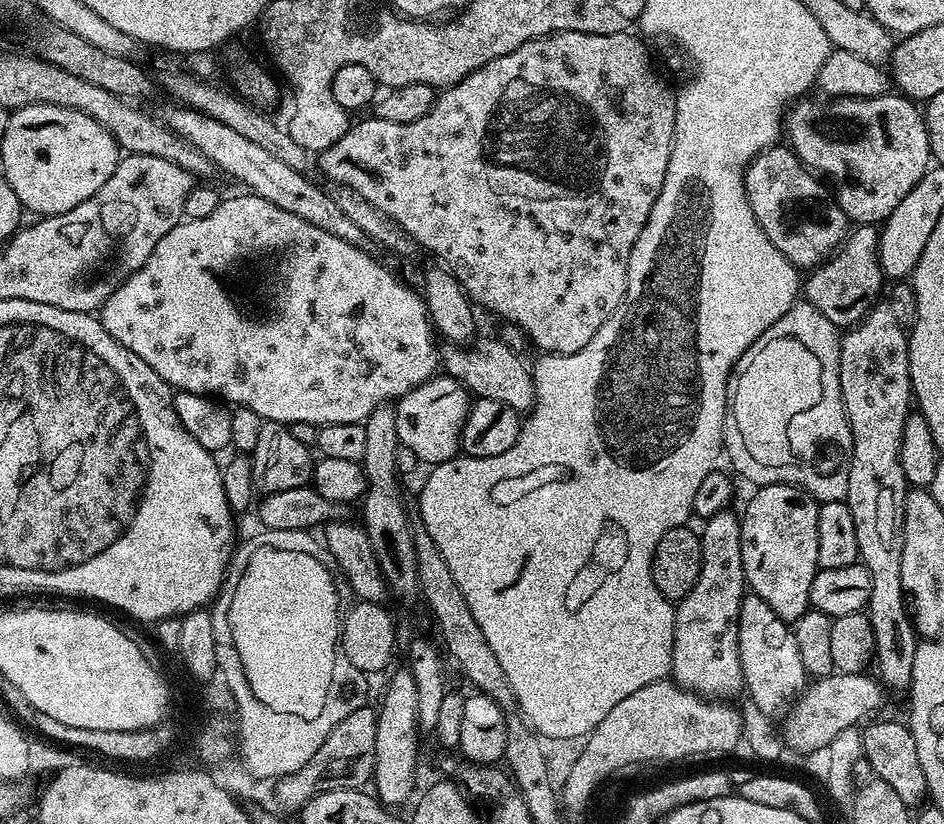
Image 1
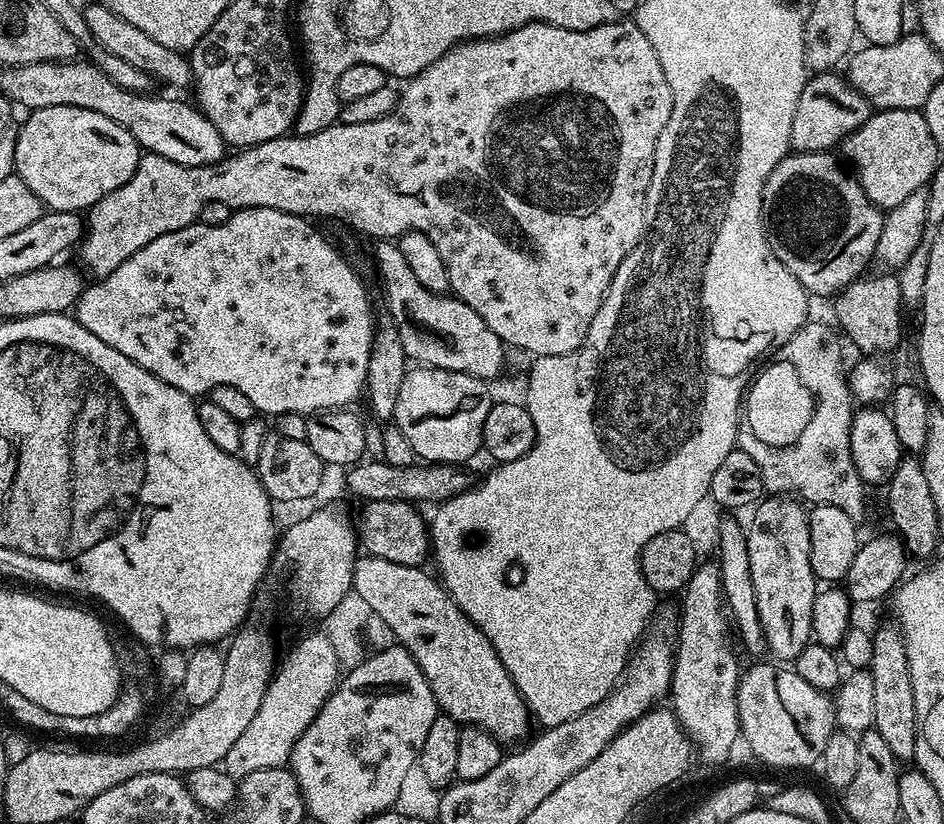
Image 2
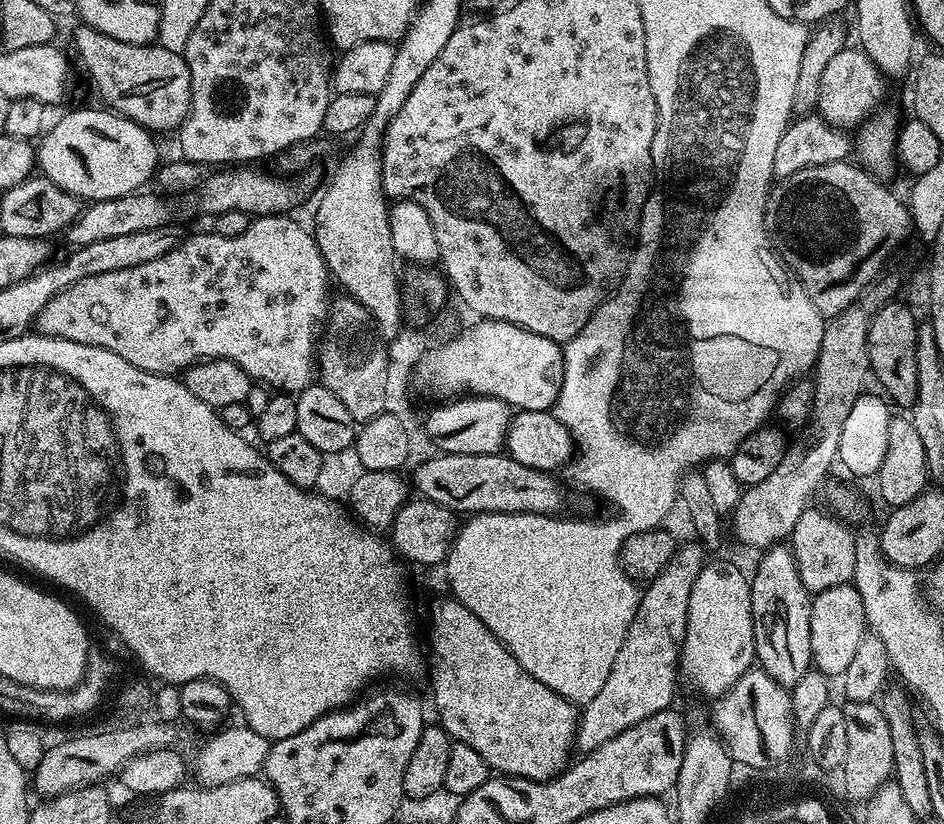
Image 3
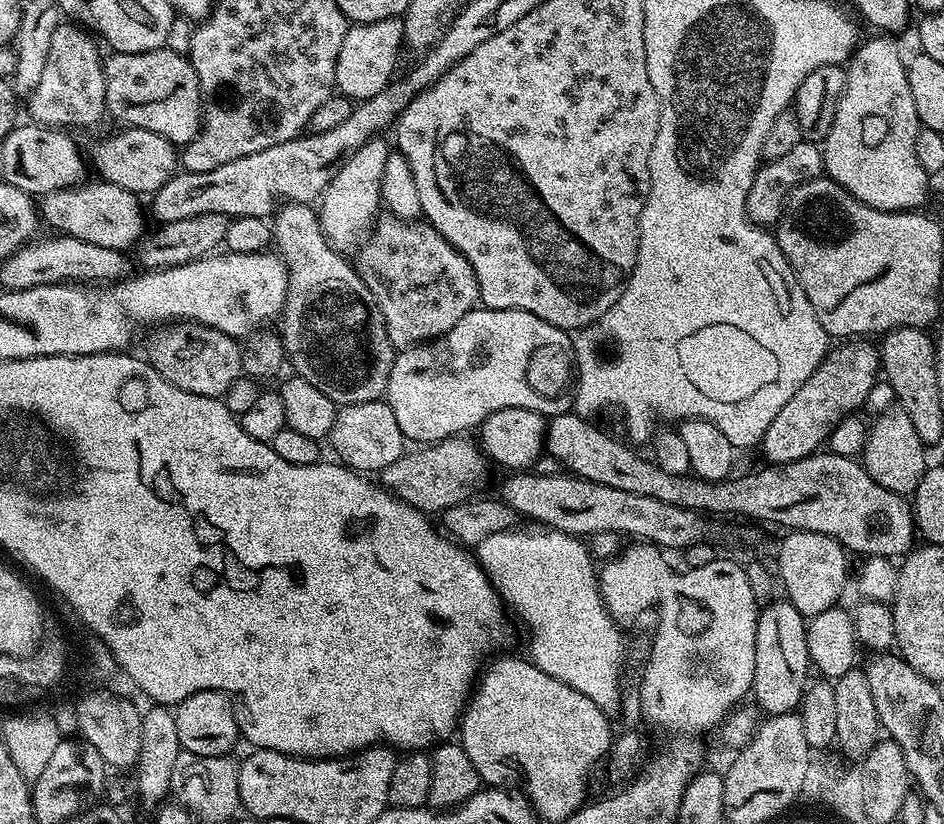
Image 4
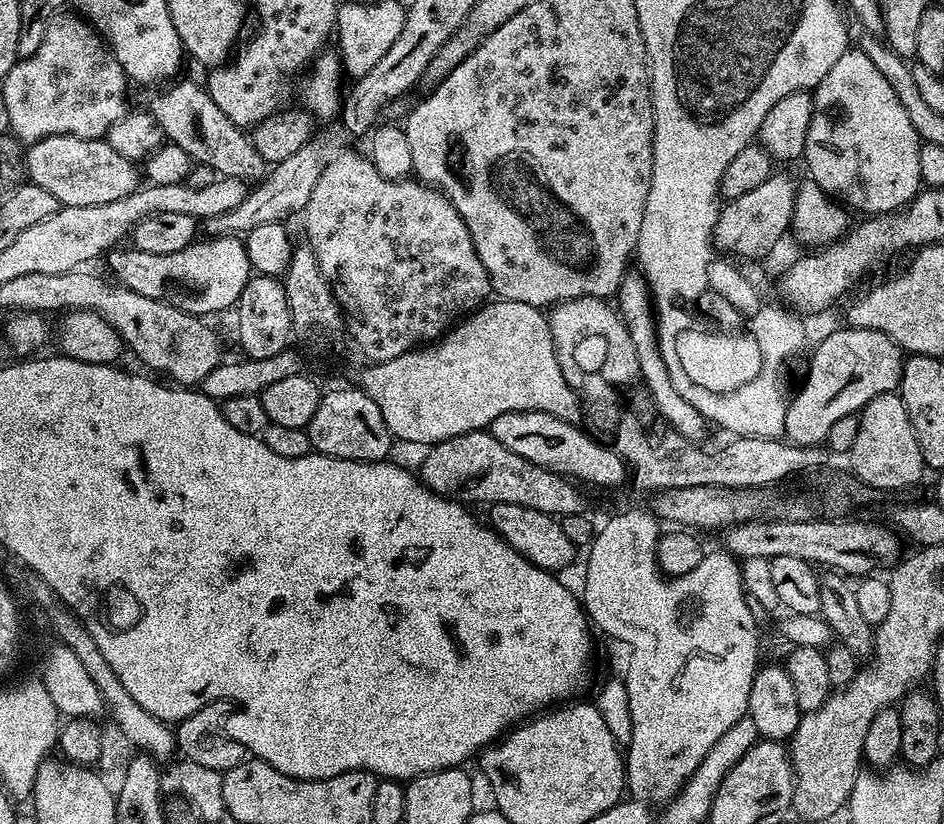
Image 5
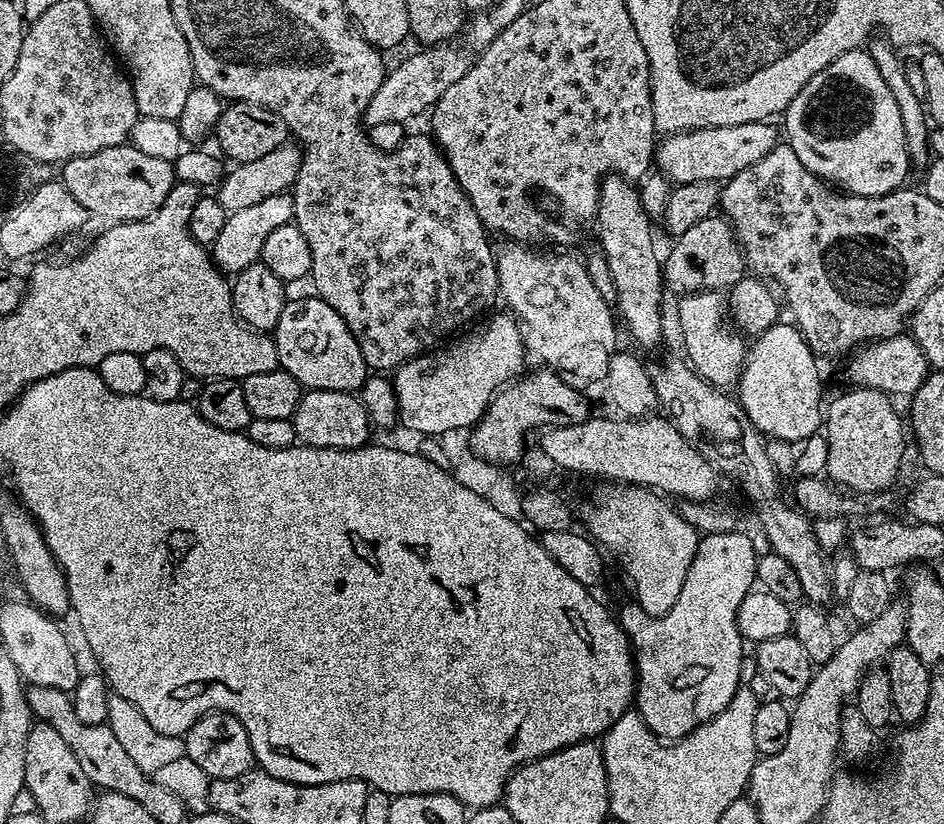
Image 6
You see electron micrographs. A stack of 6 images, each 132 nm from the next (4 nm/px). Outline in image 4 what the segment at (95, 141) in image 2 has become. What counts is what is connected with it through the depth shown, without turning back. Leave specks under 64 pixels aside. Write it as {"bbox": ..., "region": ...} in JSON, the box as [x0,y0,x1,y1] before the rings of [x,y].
{"bbox":[90,127,178,194],"region":[[[125,127],[120,131],[124,132],[116,132],[92,148],[90,164],[100,171],[99,179],[137,194],[151,194],[166,186],[168,179],[178,171],[177,145],[150,130]]]}

